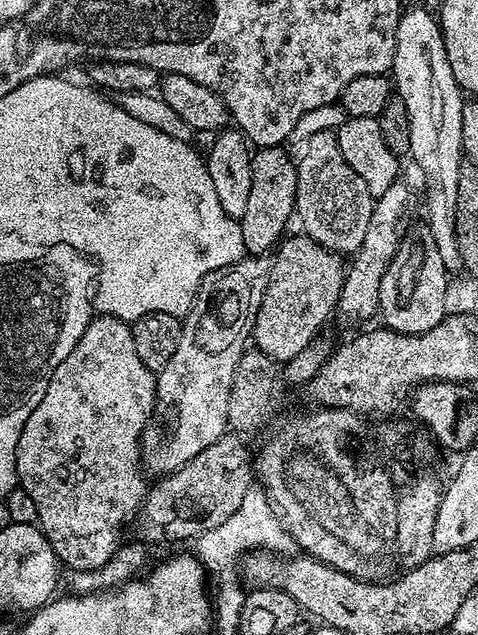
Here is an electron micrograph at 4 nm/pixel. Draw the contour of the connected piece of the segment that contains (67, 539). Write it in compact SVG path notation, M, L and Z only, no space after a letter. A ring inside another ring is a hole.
M95 316L86 326L82 338L78 338L74 350L70 350L70 354L66 354L66 358L58 366L58 370L54 370L54 374L46 386L46 394L42 394L42 402L38 402L34 414L30 414L30 418L26 418L26 426L22 426L22 434L18 438L18 446L16 447L17 485L22 490L26 490L26 494L30 494L30 499L34 501L34 507L38 510L36 524L40 531L44 533L46 539L49 540L49 544L61 565L72 570L92 571L106 565L106 562L109 562L111 556L122 545L120 535L123 534L124 527L127 524L129 527L135 521L136 513L140 511L140 507L144 504L144 497L147 496L150 487L145 473L138 469L142 464L140 459L140 436L146 425L148 425L148 421L152 418L154 405L156 405L156 373L151 372L142 363L142 358L138 358L138 350L134 350L134 334L129 321L119 320L116 316Z

